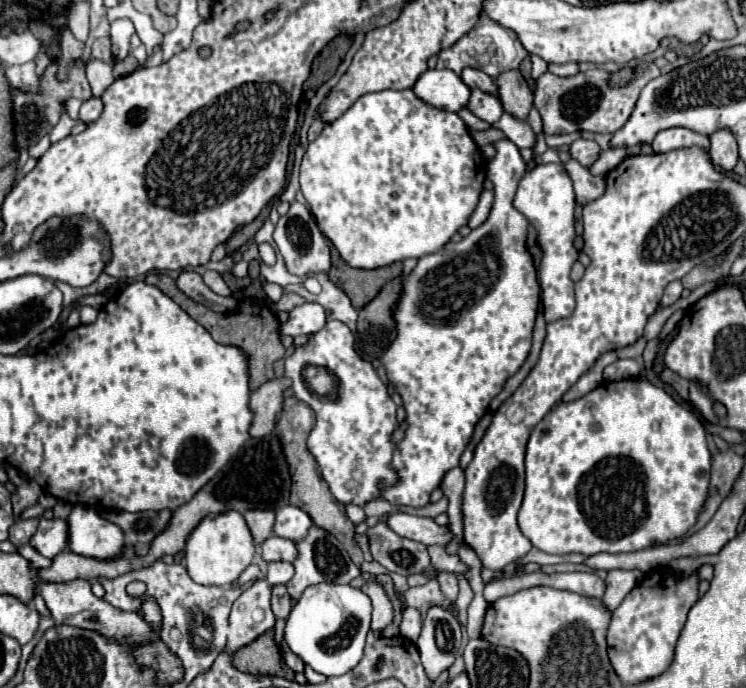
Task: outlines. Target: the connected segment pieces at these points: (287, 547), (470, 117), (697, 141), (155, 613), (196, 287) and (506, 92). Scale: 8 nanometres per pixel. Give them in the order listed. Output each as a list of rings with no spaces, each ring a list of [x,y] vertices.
[[[270,536],[260,544],[260,558],[264,562],[274,562],[274,560],[292,562],[296,558],[296,544],[286,538]]]
[[[462,108],[462,110],[458,112],[458,116],[466,122],[466,126],[468,126],[470,130],[488,130],[488,128],[490,128],[490,124],[488,124],[488,122],[484,122],[484,120],[476,118],[472,112],[468,112],[468,108]]]
[[[666,128],[666,130],[660,130],[652,140],[654,152],[670,152],[684,146],[708,148],[708,136],[688,128]]]
[[[144,602],[140,614],[142,614],[152,626],[158,626],[158,624],[160,624],[160,610],[156,608],[154,602]]]
[[[182,272],[176,280],[176,286],[192,300],[196,300],[198,304],[204,304],[206,308],[214,310],[214,312],[234,312],[238,310],[238,300],[232,298],[224,298],[214,294],[202,280],[200,274],[196,272]]]
[[[504,72],[496,78],[498,90],[500,90],[500,100],[504,112],[512,114],[514,118],[526,120],[530,108],[532,108],[532,92],[522,78],[520,72]]]

